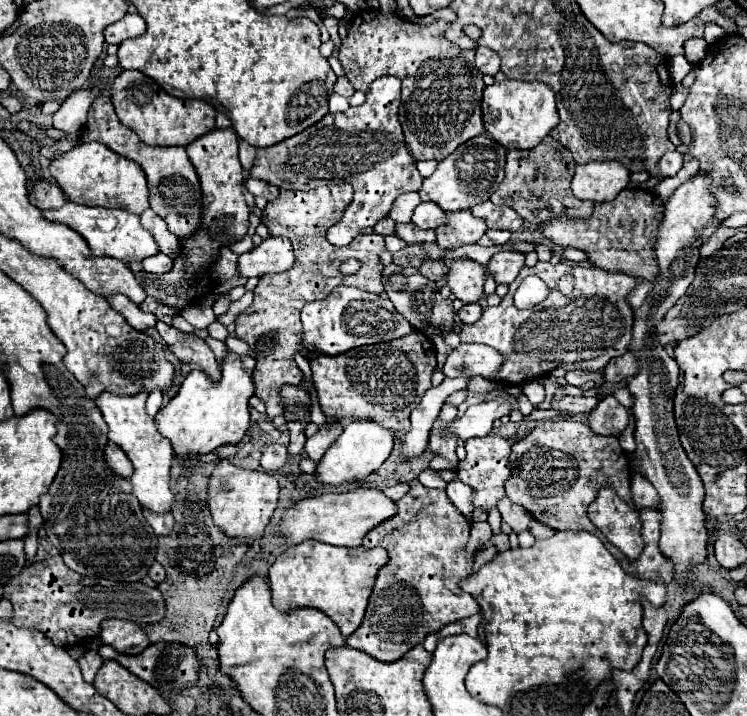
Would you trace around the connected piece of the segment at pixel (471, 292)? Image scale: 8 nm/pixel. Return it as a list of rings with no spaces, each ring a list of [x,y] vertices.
[[[455,260],[447,274],[447,284],[455,298],[463,304],[477,302],[483,296],[485,284],[485,266],[475,260]]]

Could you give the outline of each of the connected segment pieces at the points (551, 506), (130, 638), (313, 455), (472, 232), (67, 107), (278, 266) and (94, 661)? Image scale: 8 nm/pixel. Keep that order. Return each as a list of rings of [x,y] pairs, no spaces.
[[[549,420],[513,444],[511,478],[505,484],[505,492],[511,502],[523,506],[535,520],[553,530],[585,530],[603,538],[587,518],[587,506],[601,488],[613,488],[627,504],[633,504],[629,484],[631,464],[617,438],[599,436],[583,422]]]
[[[105,620],[101,624],[101,642],[123,654],[139,654],[151,644],[143,626],[131,620]]]
[[[329,424],[327,428],[321,428],[315,436],[307,438],[307,444],[305,444],[305,452],[311,460],[319,462],[323,458],[323,454],[327,452],[327,448],[339,438],[339,434],[343,432],[343,428],[339,424]]]
[[[471,210],[445,212],[447,222],[435,228],[437,244],[441,248],[459,248],[463,244],[475,244],[487,230],[485,220],[475,218]]]
[[[97,88],[93,90],[77,90],[69,100],[61,104],[61,108],[53,114],[53,128],[73,132],[83,130],[87,124],[87,112],[91,102],[97,96]]]
[[[269,236],[251,252],[239,256],[239,272],[245,278],[265,276],[271,272],[285,272],[293,266],[293,246],[283,236]]]
[[[93,650],[85,652],[85,654],[79,658],[79,668],[81,668],[81,672],[83,672],[83,678],[85,678],[89,684],[93,684],[95,674],[97,674],[97,670],[101,668],[101,664],[103,664],[103,660],[101,660],[101,658],[97,656],[97,652],[93,652]]]

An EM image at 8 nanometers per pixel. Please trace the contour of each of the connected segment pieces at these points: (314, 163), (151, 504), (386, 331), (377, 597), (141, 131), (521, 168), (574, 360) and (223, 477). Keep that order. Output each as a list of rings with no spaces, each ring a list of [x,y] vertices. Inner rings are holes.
[[[395,76],[377,78],[363,106],[349,108],[343,114],[327,114],[317,124],[303,132],[267,148],[257,148],[249,178],[259,178],[277,188],[311,190],[323,184],[349,182],[355,190],[349,214],[327,230],[327,240],[333,246],[347,246],[363,228],[375,226],[391,210],[399,194],[421,188],[423,176],[415,168],[413,156],[403,142],[401,124],[397,120],[401,104],[401,80]]]
[[[103,392],[95,404],[103,412],[103,418],[109,426],[107,438],[123,448],[135,468],[129,482],[133,486],[133,496],[139,500],[141,508],[155,514],[169,514],[175,502],[171,490],[171,462],[175,452],[171,442],[159,434],[153,418],[145,412],[145,398],[147,392],[141,392],[141,396],[113,396],[109,392]]]
[[[339,286],[327,298],[305,304],[301,310],[301,324],[303,324],[301,338],[303,348],[309,352],[321,352],[331,356],[343,354],[365,344],[395,340],[413,330],[411,324],[401,314],[397,314],[389,298],[349,286]]]
[[[417,478],[411,480],[409,492],[401,500],[397,500],[397,514],[391,520],[385,520],[379,526],[375,526],[363,538],[365,548],[373,546],[385,548],[389,552],[389,562],[379,570],[363,624],[347,638],[347,646],[363,650],[377,660],[393,662],[401,658],[407,650],[423,642],[427,634],[437,632],[443,624],[477,614],[479,604],[473,600],[473,596],[465,594],[459,588],[459,580],[469,576],[473,564],[473,560],[465,556],[467,540],[469,540],[469,524],[463,518],[463,514],[451,504],[445,490],[425,488]]]
[[[123,70],[109,88],[117,118],[149,146],[187,146],[215,128],[215,108],[211,104],[205,100],[175,98],[139,70]]]
[[[547,136],[541,144],[537,144],[531,150],[519,150],[513,148],[507,152],[507,164],[505,164],[505,180],[499,184],[499,188],[493,192],[491,202],[495,206],[509,206],[517,214],[521,214],[523,220],[531,224],[545,224],[559,216],[579,218],[587,220],[593,214],[593,202],[591,200],[579,200],[573,196],[569,184],[575,172],[575,160],[571,152],[561,146],[553,136]]]
[[[537,262],[535,266],[523,266],[519,276],[509,284],[509,292],[503,296],[499,306],[487,306],[483,310],[483,316],[473,322],[465,324],[461,330],[461,342],[478,343],[491,345],[501,356],[503,364],[499,372],[495,374],[495,382],[507,382],[507,384],[525,384],[529,380],[535,380],[537,376],[543,378],[551,374],[555,368],[565,368],[565,370],[587,370],[587,372],[597,372],[605,368],[607,360],[617,358],[625,354],[625,348],[631,340],[631,326],[633,326],[633,312],[629,312],[629,304],[625,304],[625,292],[633,288],[635,278],[625,274],[625,272],[607,272],[597,266],[567,266],[567,264],[551,264],[551,262]],[[529,274],[539,276],[541,280],[549,280],[549,296],[539,302],[535,308],[529,310],[519,310],[513,306],[513,292],[521,284],[521,280]],[[563,274],[573,274],[575,278],[575,290],[571,296],[563,296],[555,290],[557,280]]]
[[[221,460],[211,474],[207,504],[213,514],[213,522],[229,536],[237,538],[239,542],[251,544],[263,536],[279,498],[279,484],[271,474],[253,472],[247,468],[239,468],[229,460]]]

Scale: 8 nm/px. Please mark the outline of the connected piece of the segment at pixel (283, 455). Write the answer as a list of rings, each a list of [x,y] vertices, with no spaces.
[[[271,444],[261,456],[261,468],[265,472],[275,472],[275,470],[283,468],[287,464],[287,460],[289,460],[287,448],[281,444]]]

